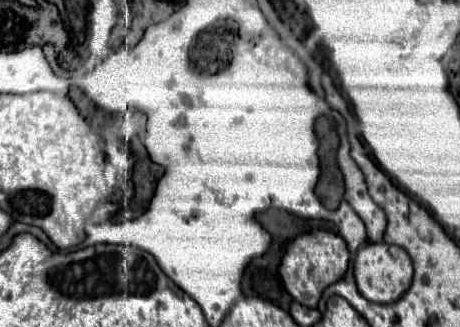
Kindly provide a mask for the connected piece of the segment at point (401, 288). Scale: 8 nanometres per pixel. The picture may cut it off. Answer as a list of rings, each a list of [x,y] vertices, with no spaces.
[[[368,242],[358,248],[358,254],[354,258],[354,282],[358,292],[366,300],[394,302],[408,290],[410,280],[412,280],[412,260],[402,248],[390,246],[386,242],[378,242],[378,244]]]

